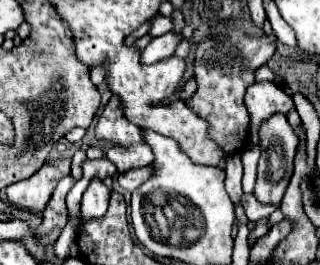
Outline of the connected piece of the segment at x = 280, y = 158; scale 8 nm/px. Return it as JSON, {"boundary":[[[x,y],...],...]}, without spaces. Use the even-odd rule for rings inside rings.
{"boundary":[[[274,114],[270,120],[266,120],[260,128],[260,144],[262,144],[262,156],[258,162],[258,178],[256,178],[256,188],[254,196],[262,204],[274,204],[278,206],[288,182],[292,178],[292,166],[294,166],[294,152],[298,146],[298,138],[294,136],[288,120],[284,114]]]}

